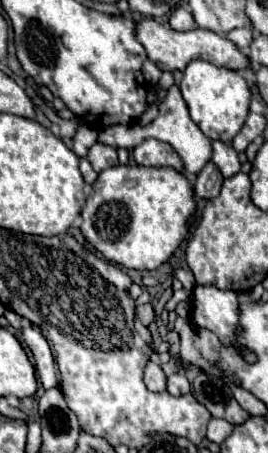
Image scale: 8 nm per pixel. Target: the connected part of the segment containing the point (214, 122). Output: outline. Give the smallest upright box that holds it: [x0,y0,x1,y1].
[179,59,251,143]

